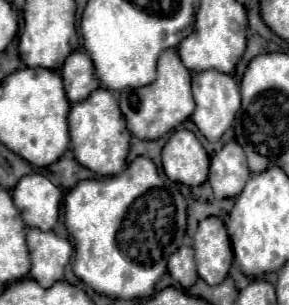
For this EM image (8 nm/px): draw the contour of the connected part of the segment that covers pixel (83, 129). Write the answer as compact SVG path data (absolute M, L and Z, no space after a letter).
M109 89L93 91L87 99L73 103L69 111L69 135L75 159L97 175L119 175L125 169L131 133L127 131L119 103Z

